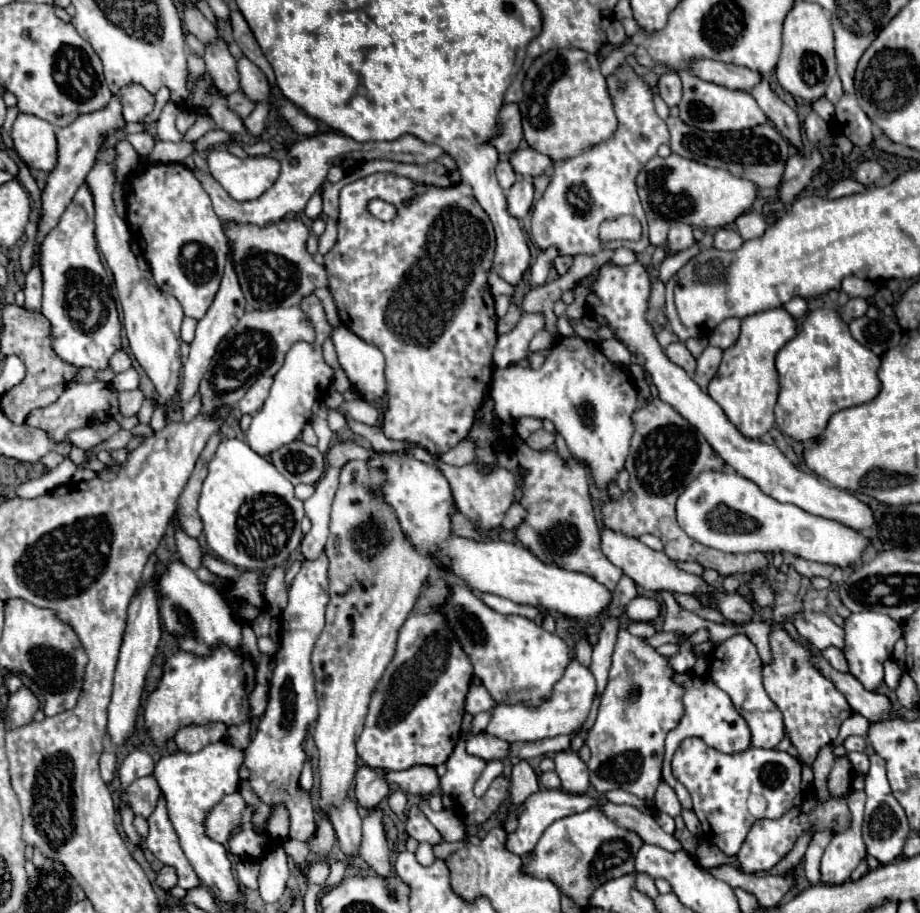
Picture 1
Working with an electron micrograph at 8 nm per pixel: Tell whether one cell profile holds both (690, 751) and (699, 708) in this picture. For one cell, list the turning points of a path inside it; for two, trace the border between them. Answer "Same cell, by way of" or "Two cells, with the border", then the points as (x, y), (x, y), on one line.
Two cells, with the border (689, 791), (674, 777), (671, 768), (671, 762), (676, 751), (686, 739), (692, 737), (700, 738), (706, 745), (713, 746), (716, 751), (730, 755)

